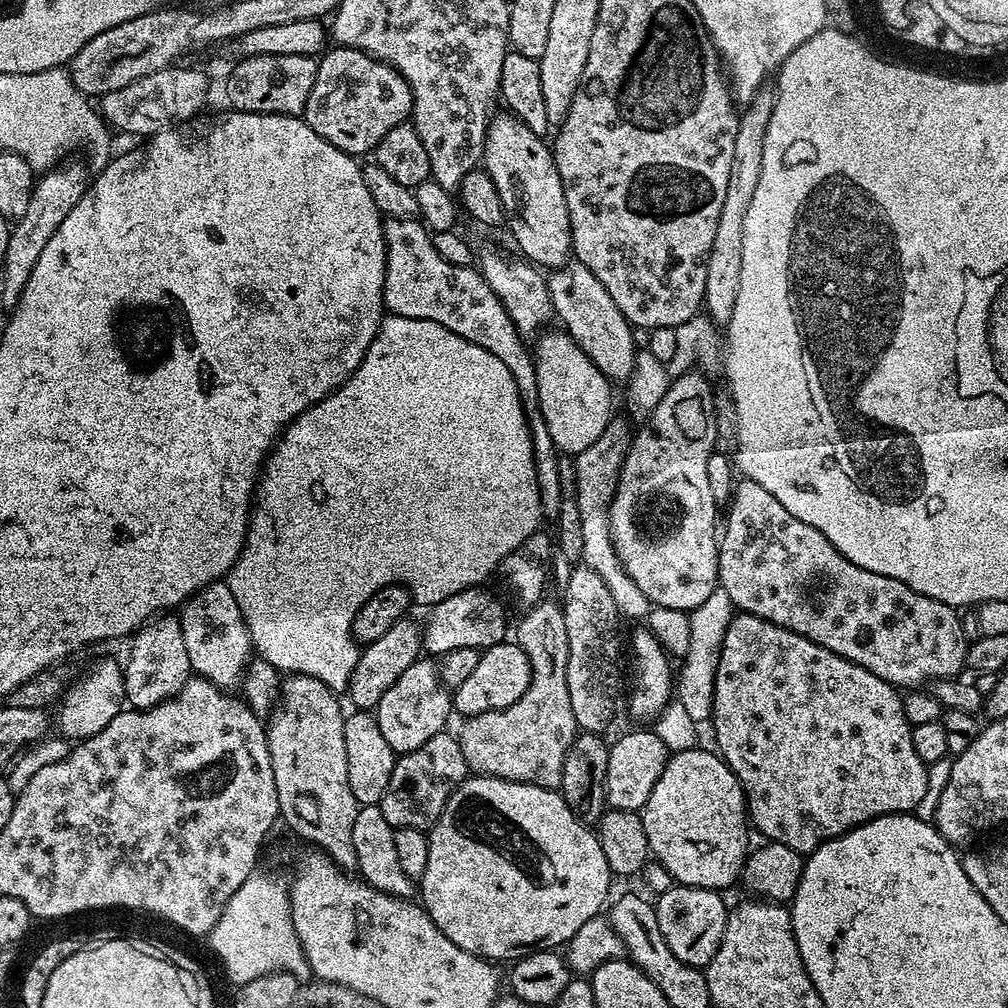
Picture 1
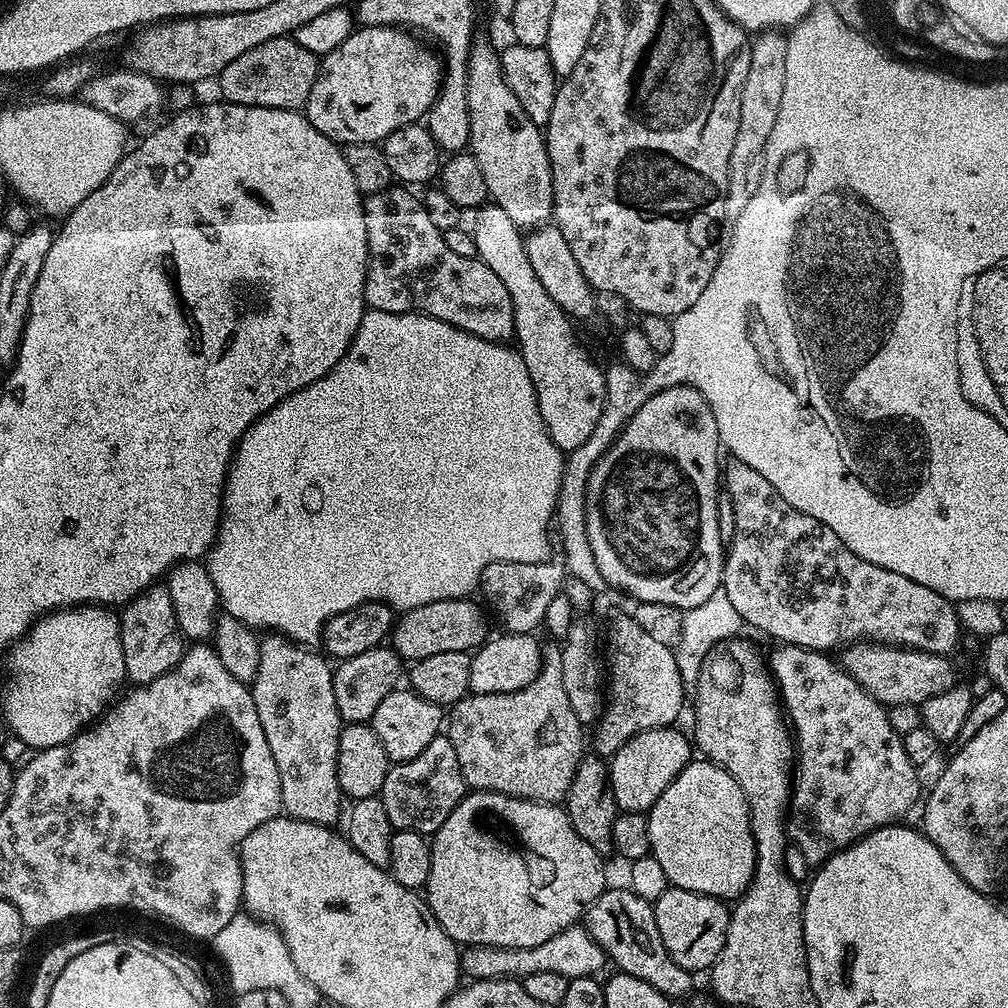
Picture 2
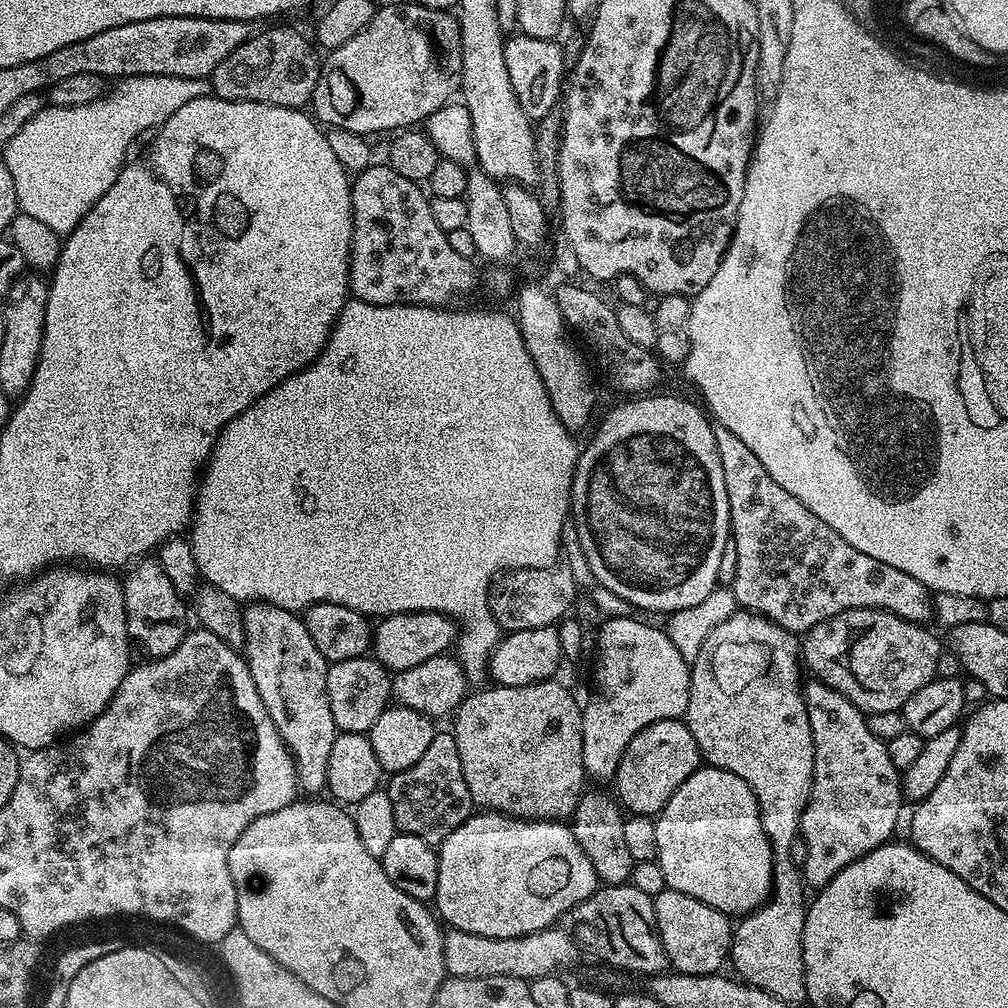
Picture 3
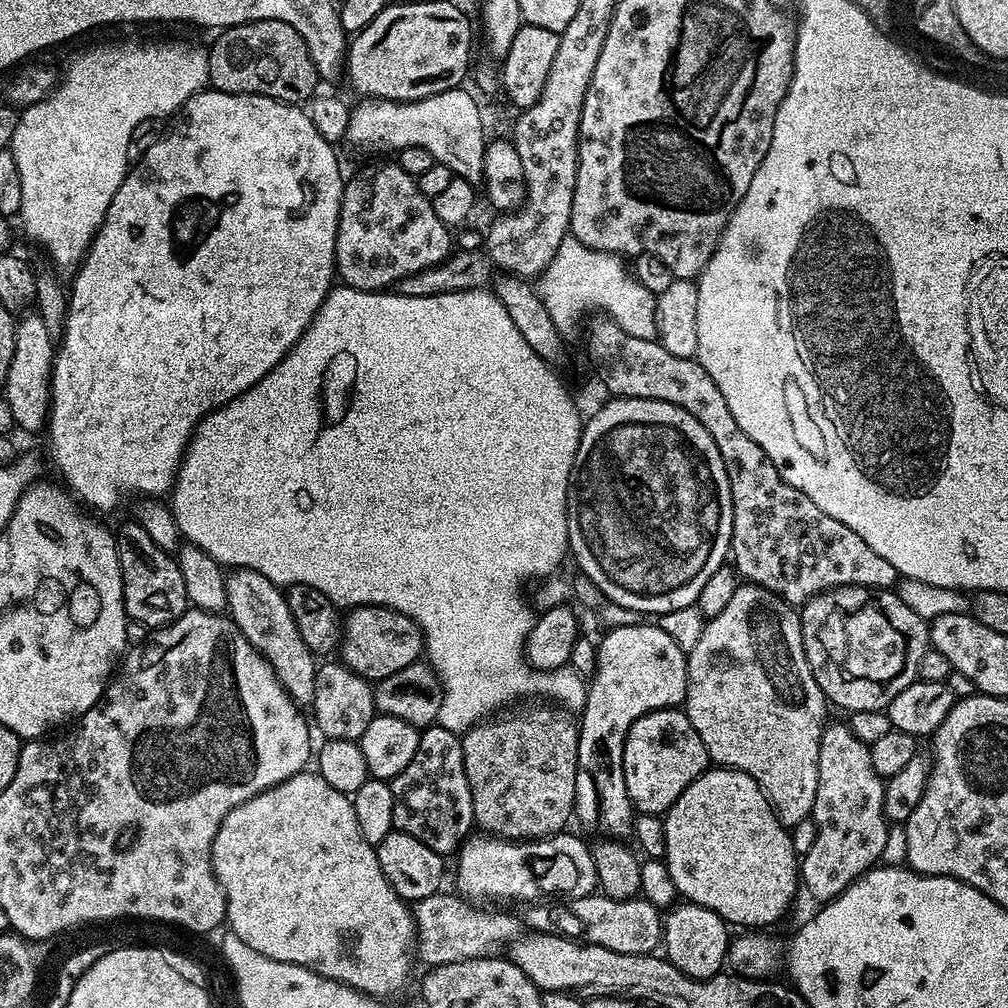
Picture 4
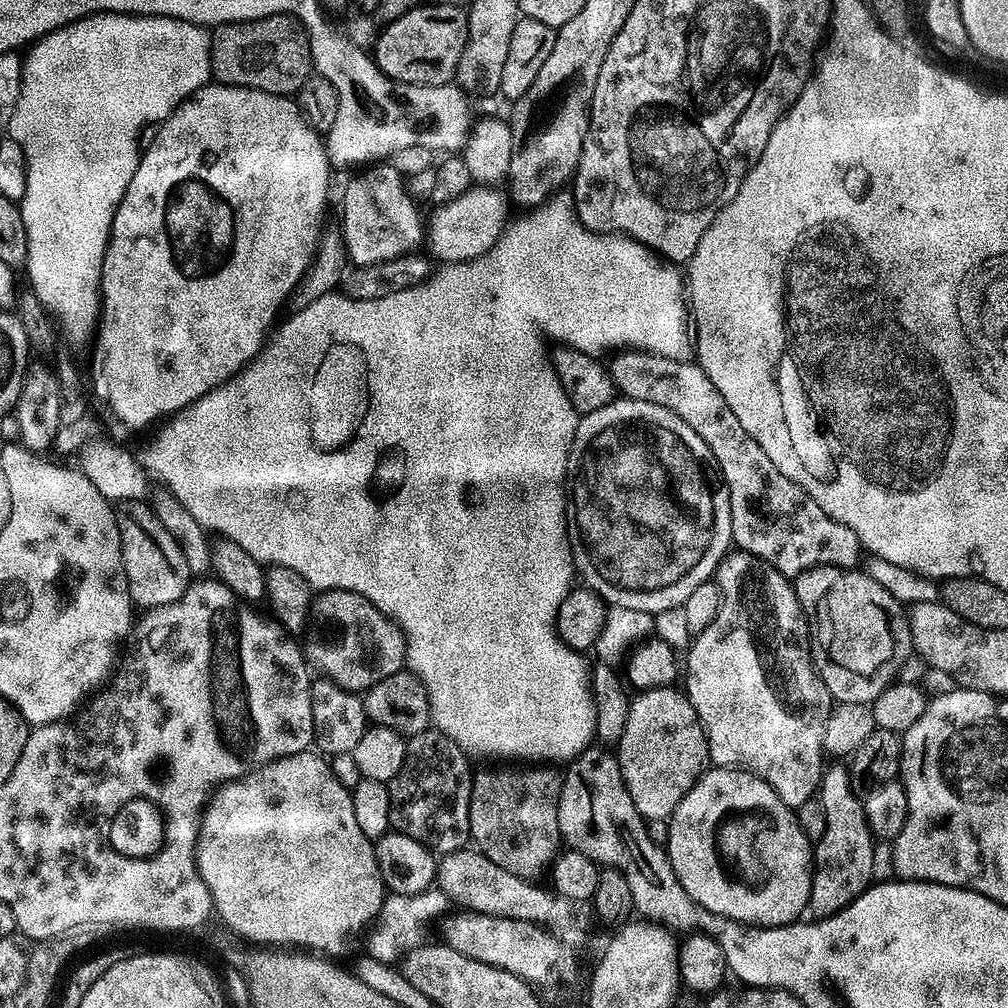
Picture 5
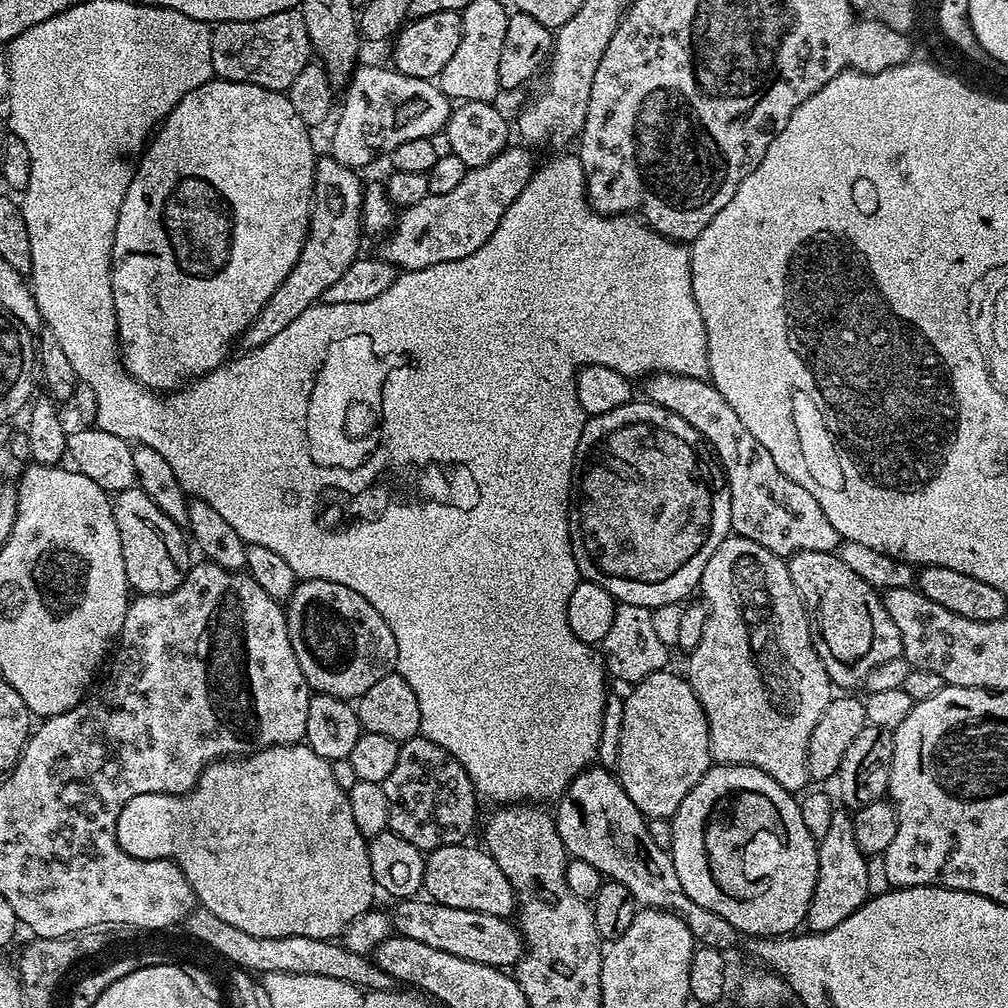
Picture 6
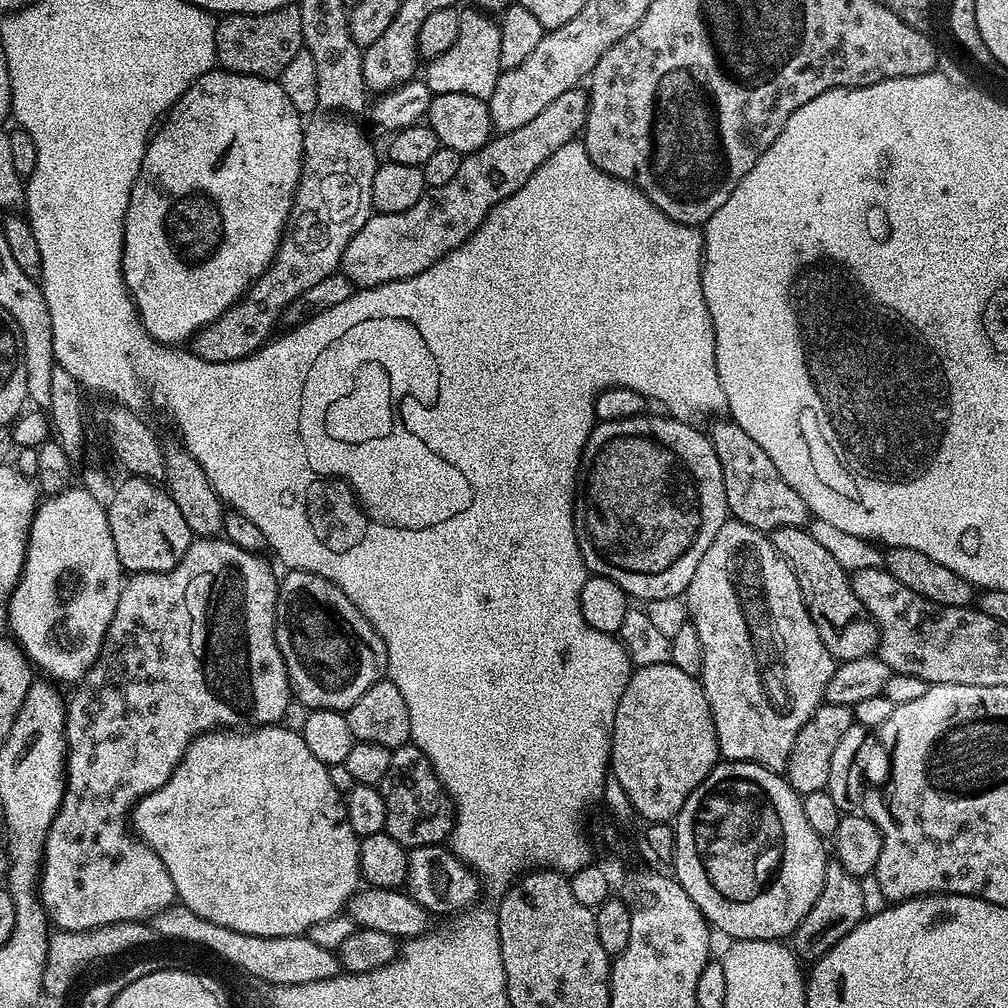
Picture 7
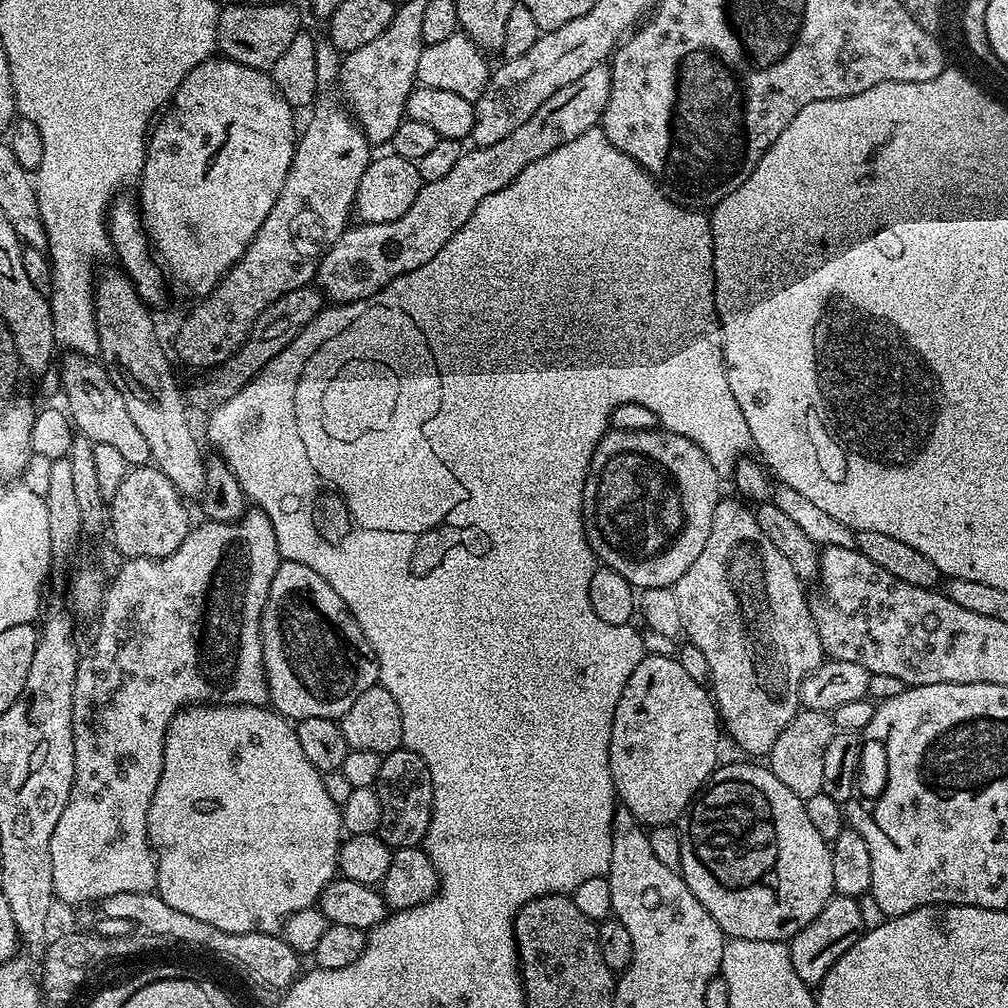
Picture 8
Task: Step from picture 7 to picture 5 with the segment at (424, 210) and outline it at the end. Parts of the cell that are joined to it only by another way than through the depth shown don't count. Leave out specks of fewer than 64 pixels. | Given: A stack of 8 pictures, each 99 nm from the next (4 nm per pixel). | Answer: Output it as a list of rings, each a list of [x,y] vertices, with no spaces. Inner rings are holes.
[[[473,186],[458,198],[433,207],[426,220],[426,252],[433,261],[462,264],[485,256],[504,235],[509,223],[508,200],[496,186]]]

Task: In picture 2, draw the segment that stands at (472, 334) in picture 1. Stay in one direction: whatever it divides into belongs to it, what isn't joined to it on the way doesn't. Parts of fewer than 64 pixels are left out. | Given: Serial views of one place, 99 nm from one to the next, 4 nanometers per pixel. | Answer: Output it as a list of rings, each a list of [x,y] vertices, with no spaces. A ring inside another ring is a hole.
[[[393,186],[375,192],[364,200],[366,242],[368,243],[368,269],[364,287],[364,303],[373,312],[417,312],[433,316],[455,328],[466,330],[483,340],[508,342],[516,335],[514,302],[510,290],[502,286],[502,278],[490,270],[477,257],[454,254],[446,246],[443,233],[434,226],[424,209],[424,201],[415,191],[404,186]]]

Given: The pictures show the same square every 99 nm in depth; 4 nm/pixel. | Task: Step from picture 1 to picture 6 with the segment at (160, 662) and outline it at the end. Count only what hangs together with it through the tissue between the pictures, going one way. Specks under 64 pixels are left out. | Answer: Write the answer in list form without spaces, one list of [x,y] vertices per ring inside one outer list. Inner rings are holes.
[[[138,486],[115,493],[111,502],[114,522],[118,522],[118,538],[122,538],[122,562],[126,562],[129,589],[145,596],[173,592],[186,578],[190,567],[185,529],[166,518],[166,514],[154,506],[154,498]]]

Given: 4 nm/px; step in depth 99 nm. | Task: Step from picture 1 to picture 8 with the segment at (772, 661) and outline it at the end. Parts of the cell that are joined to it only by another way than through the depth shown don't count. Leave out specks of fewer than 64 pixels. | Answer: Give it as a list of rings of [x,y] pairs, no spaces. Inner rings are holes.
[[[833,895],[826,906],[822,906],[822,914],[818,914],[818,918],[814,918],[814,922],[810,922],[797,936],[792,937],[788,944],[790,962],[794,962],[798,978],[802,978],[802,982],[809,986],[820,985],[830,966],[834,966],[834,962],[838,962],[838,958],[842,958],[842,954],[846,954],[846,950],[850,950],[850,946],[854,946],[854,942],[858,942],[865,931],[859,899]]]

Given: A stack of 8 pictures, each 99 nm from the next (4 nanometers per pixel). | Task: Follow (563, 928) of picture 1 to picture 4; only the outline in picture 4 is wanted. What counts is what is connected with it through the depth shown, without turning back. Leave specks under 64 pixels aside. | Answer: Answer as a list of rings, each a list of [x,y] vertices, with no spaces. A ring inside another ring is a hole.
[[[472,834],[468,839],[460,845],[456,860],[456,888],[455,891],[459,893],[463,899],[471,902],[476,906],[484,906],[487,900],[528,900],[524,902],[540,902],[545,898],[544,896],[564,896],[560,898],[567,898],[569,901],[574,901],[579,896],[591,896],[597,891],[598,885],[596,882],[596,871],[594,870],[594,862],[592,861],[592,849],[586,843],[583,844],[576,836],[568,836],[569,834],[557,834],[554,836],[546,836],[542,840],[504,840],[500,836],[489,836],[487,834]]]

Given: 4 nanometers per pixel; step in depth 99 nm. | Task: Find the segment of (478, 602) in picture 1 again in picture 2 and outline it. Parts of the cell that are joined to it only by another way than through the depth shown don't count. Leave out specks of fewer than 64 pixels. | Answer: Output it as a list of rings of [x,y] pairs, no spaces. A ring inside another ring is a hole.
[[[472,598],[430,602],[426,606],[407,609],[401,616],[404,617],[395,621],[390,633],[390,644],[404,662],[430,658],[430,654],[446,654],[446,650],[471,653],[490,636],[488,620]]]

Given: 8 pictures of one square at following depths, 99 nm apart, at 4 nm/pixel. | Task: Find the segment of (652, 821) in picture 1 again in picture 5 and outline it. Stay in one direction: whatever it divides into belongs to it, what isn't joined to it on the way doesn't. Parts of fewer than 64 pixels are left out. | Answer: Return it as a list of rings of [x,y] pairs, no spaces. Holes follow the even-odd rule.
[[[712,766],[705,771],[704,775],[698,778],[698,782],[694,787],[686,794],[686,798],[682,798],[682,802],[678,802],[678,806],[672,812],[670,819],[668,820],[668,842],[666,845],[666,851],[668,854],[668,861],[674,866],[674,874],[678,874],[678,882],[682,882],[682,886],[686,886],[686,894],[690,894],[690,898],[694,898],[694,902],[698,902],[702,906],[706,906],[706,910],[710,910],[714,914],[722,914],[726,918],[731,920],[737,920],[740,924],[754,924],[757,928],[777,928],[783,924],[794,924],[801,919],[800,916],[803,912],[806,912],[808,908],[808,899],[810,898],[810,886],[812,885],[812,866],[814,863],[814,844],[813,841],[806,838],[806,834],[802,830],[802,826],[796,821],[796,814],[793,809],[786,806],[786,802],[782,802],[782,798],[778,798],[778,794],[774,794],[774,790],[769,784],[763,780],[760,776],[755,776],[753,772],[745,772],[742,768],[722,768],[719,766]]]

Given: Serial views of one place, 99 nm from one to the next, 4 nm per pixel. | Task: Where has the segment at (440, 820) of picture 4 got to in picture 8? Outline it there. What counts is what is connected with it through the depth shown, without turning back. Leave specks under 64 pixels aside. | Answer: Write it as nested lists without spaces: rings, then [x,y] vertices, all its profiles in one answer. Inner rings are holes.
[[[395,748],[384,756],[374,787],[378,802],[382,802],[378,835],[388,843],[388,847],[395,850],[423,845],[424,835],[432,821],[432,779],[426,762],[408,748]]]

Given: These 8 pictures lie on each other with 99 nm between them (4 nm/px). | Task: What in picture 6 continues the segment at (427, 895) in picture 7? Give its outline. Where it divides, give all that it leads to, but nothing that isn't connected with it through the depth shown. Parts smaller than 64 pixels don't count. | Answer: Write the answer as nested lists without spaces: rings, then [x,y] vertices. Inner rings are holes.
[[[467,843],[451,844],[427,853],[423,891],[438,903],[454,906],[458,910],[511,917],[517,911],[518,905],[516,892],[510,886],[506,874],[502,874],[498,862],[494,862],[492,855],[483,847],[468,847]]]

